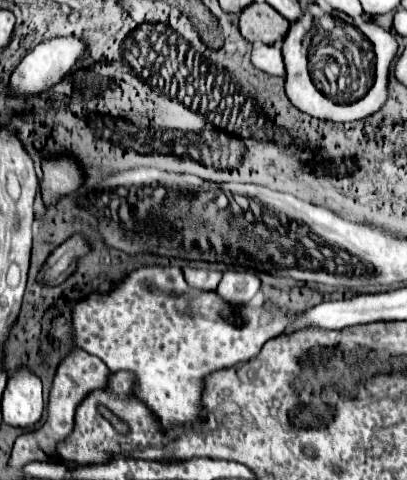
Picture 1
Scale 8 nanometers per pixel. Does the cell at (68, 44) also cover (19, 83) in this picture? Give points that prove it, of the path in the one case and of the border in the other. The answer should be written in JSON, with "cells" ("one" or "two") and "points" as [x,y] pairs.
{"cells":"one","points":[[46,66]]}

